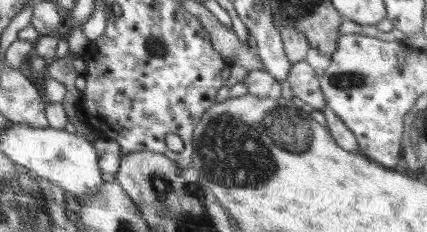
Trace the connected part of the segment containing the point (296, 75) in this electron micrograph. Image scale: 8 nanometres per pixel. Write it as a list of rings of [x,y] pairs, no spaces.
[[[306,60],[291,63],[291,66],[292,69],[285,82],[290,86],[292,96],[321,111],[326,102],[321,92],[319,77],[314,73],[314,69]]]

